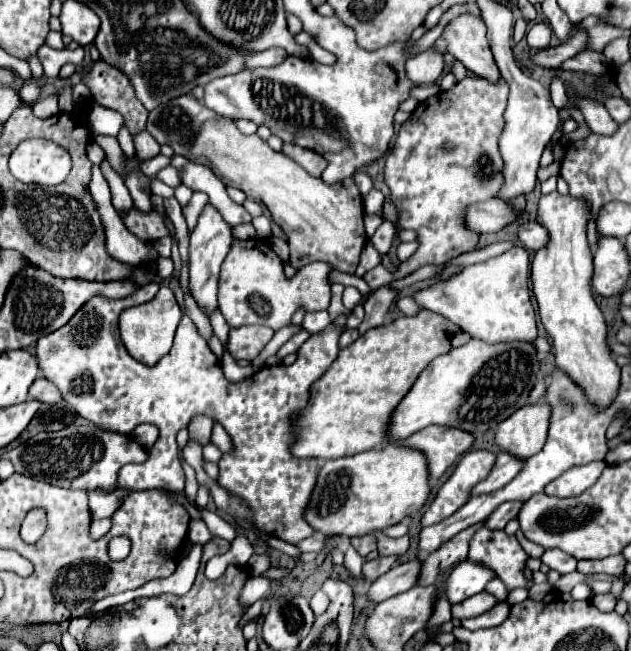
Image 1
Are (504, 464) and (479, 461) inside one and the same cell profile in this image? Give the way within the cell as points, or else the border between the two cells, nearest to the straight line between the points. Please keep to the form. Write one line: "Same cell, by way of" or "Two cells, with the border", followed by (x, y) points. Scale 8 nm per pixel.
Two cells, with the border (470, 498), (471, 489), (474, 489), (475, 485), (486, 479), (487, 475), (491, 472), (495, 464), (496, 455)

